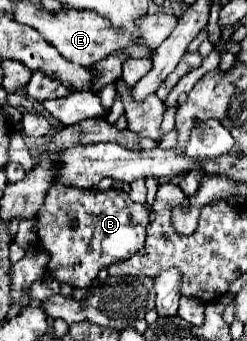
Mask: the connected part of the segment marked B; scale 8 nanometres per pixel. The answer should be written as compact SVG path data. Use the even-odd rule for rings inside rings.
M53 185L37 213L37 219L39 241L51 255L47 267L49 275L59 283L89 287L99 269L125 261L143 249L147 225L151 221L151 207L147 203L135 203L129 193L117 189L93 191Z

